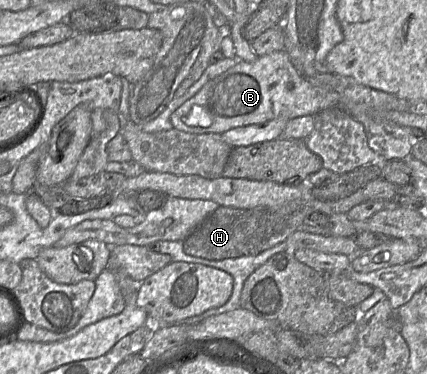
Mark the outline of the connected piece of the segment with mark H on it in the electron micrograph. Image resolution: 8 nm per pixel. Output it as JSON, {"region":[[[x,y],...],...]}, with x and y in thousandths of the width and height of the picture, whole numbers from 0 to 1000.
{"region":[[[890,473],[867,484],[824,521],[789,537],[749,537],[733,527],[595,559],[513,551],[426,644],[429,666],[447,684],[487,695],[600,682],[670,644],[698,612],[707,588],[733,567],[752,567],[768,578],[787,570],[813,572],[829,551],[862,535],[927,540],[930,508],[932,497]]]}

